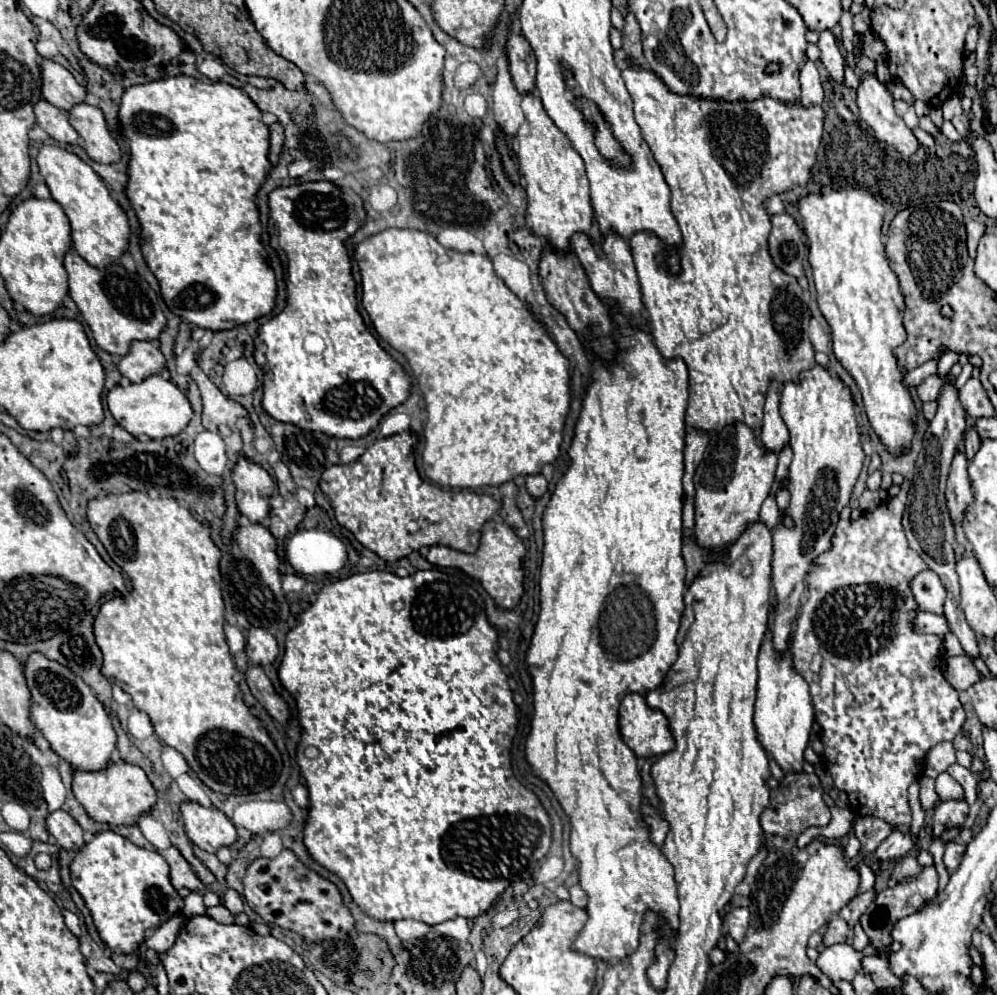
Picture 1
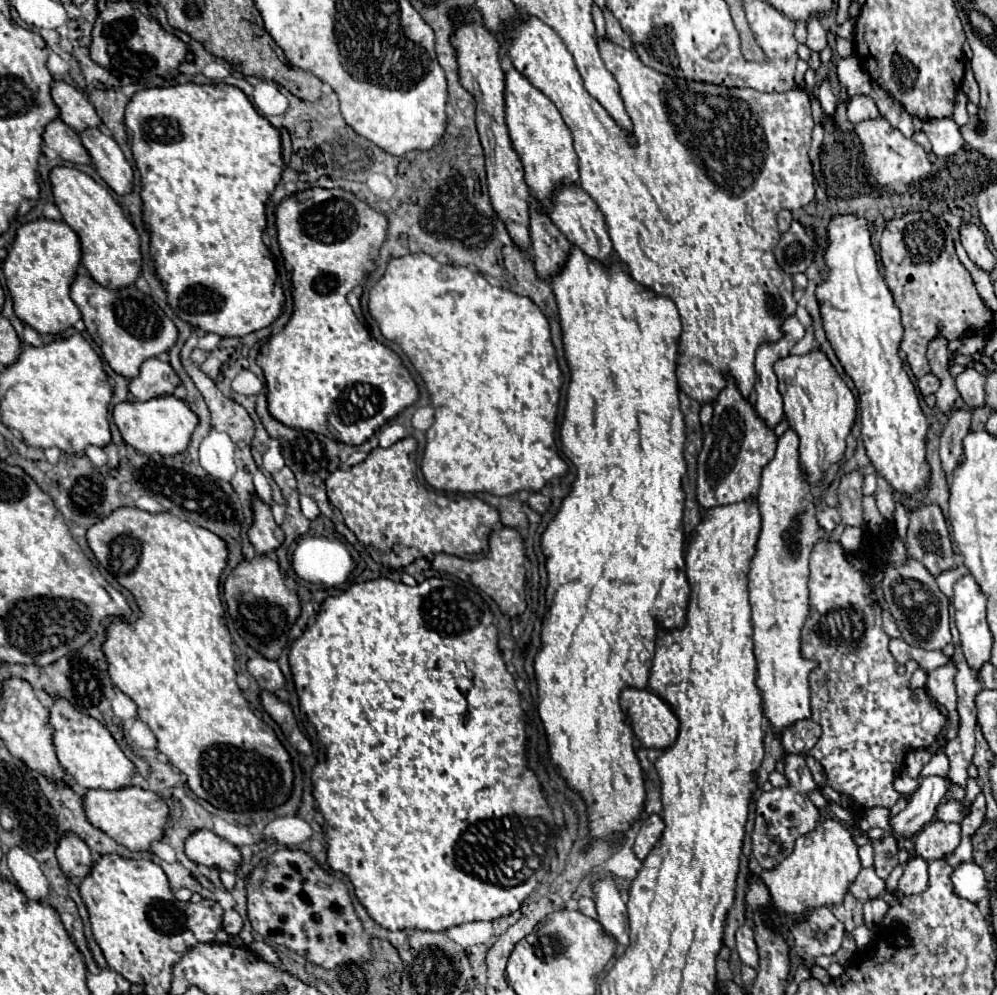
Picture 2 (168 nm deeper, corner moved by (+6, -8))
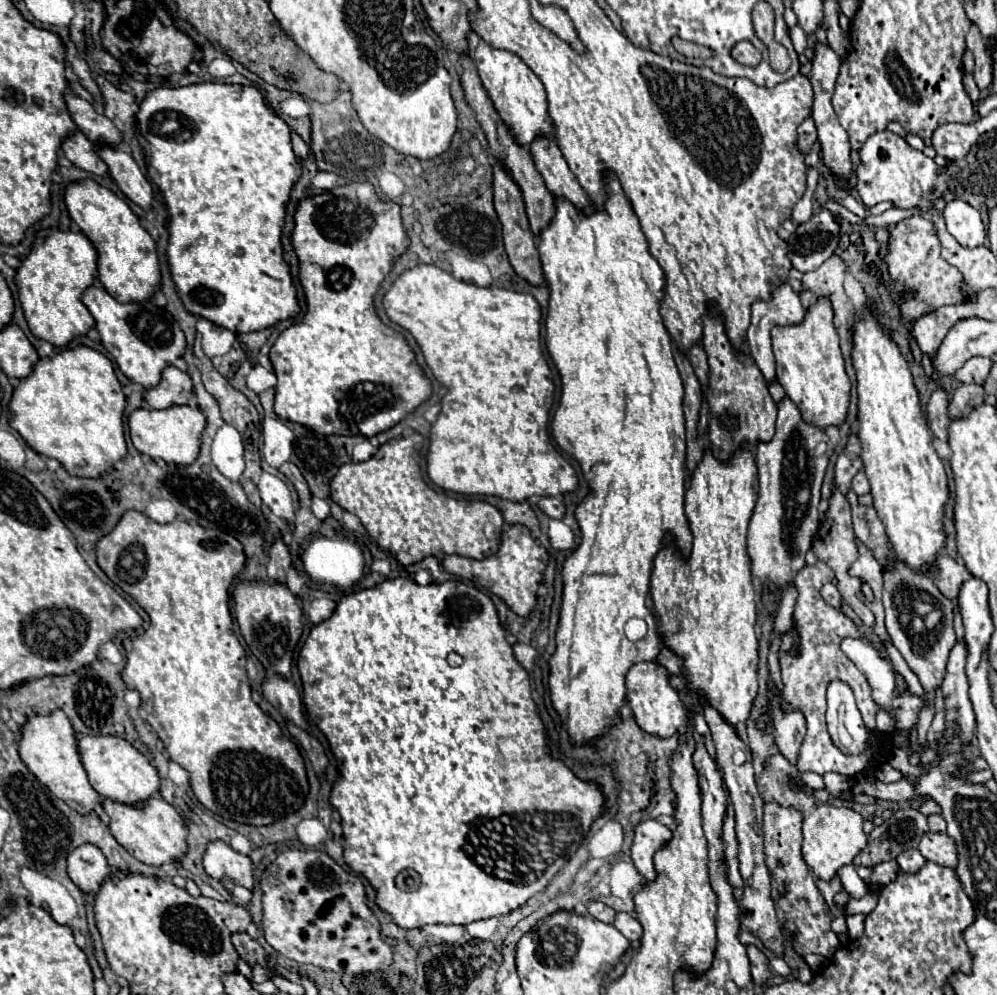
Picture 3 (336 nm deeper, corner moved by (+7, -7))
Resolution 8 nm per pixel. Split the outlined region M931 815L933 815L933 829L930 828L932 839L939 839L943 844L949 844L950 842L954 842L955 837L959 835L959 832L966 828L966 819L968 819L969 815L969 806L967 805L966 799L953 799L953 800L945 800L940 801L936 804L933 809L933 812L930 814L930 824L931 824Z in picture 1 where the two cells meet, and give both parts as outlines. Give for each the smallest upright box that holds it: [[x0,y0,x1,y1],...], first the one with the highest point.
[[930,799,969,839],[939,823,966,844]]

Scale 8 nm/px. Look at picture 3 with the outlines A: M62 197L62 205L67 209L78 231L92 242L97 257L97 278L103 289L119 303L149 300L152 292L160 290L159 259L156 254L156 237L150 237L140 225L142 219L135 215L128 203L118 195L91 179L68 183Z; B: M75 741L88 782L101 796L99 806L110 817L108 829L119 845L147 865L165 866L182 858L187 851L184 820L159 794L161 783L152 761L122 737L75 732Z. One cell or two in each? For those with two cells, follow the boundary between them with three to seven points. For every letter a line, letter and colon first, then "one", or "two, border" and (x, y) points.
A: one
B: two, border (158, 794), (151, 794), (142, 802), (133, 804), (118, 802), (109, 797), (101, 798)

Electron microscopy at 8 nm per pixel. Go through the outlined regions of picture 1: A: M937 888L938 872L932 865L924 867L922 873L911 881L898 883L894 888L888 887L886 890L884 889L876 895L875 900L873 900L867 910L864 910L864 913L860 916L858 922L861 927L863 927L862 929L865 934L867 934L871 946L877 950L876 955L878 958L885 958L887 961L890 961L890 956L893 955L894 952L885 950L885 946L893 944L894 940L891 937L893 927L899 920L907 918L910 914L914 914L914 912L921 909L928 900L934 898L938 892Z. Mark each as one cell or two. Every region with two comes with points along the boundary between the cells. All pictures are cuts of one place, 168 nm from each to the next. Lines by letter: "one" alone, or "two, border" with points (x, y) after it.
A: one

